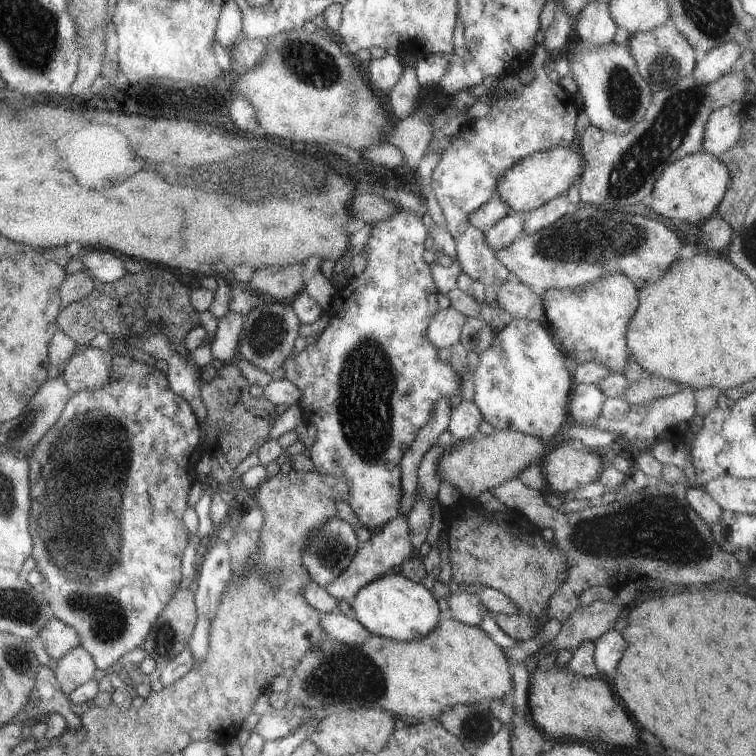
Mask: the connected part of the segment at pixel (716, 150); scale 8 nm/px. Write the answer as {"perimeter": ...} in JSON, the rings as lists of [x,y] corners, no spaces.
{"perimeter":[[[731,102],[709,114],[700,151],[718,158],[719,154],[723,154],[737,144],[741,135],[740,112],[743,107],[741,102]]]}

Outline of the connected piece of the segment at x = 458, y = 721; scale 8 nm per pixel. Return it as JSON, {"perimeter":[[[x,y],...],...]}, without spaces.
{"perimeter":[[[483,702],[451,706],[437,719],[471,755],[501,728],[501,724],[489,714]]]}

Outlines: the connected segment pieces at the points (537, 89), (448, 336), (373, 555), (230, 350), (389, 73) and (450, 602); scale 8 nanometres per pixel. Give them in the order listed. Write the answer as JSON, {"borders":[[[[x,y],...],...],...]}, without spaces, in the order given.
{"borders":[[[[548,67],[542,69],[537,68],[535,78],[521,86],[518,93],[499,96],[485,116],[465,120],[431,170],[429,186],[443,214],[446,230],[453,238],[454,259],[459,263],[460,272],[494,290],[506,281],[508,271],[485,244],[483,233],[467,222],[469,214],[496,194],[501,174],[515,162],[539,151],[574,146],[578,139],[575,120],[579,113],[573,96],[565,94],[563,88],[549,80]]],[[[450,307],[436,311],[425,326],[425,340],[429,340],[429,344],[437,350],[449,349],[449,346],[459,341],[465,318]]],[[[397,514],[395,518],[389,520],[389,522],[385,522],[385,525],[381,526],[381,529],[372,531],[369,540],[359,545],[347,568],[335,580],[322,588],[330,596],[333,596],[335,600],[345,601],[347,598],[355,596],[365,584],[369,584],[375,578],[381,578],[390,573],[393,566],[397,565],[399,567],[411,555],[412,551],[413,548],[409,543],[407,518],[403,514]]],[[[228,311],[217,322],[217,331],[209,344],[211,356],[216,364],[230,363],[237,357],[237,346],[240,340],[243,324],[243,314]]],[[[388,55],[381,56],[377,60],[370,60],[364,64],[364,70],[368,84],[372,88],[386,92],[399,80],[403,72],[398,57]]],[[[451,592],[442,604],[449,608],[452,620],[465,625],[478,626],[483,616],[488,614],[479,598],[467,592]]]]}

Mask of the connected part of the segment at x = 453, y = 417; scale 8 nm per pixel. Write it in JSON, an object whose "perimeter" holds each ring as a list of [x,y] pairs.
{"perimeter":[[[453,400],[446,430],[454,439],[467,438],[478,431],[481,420],[473,401]]]}

